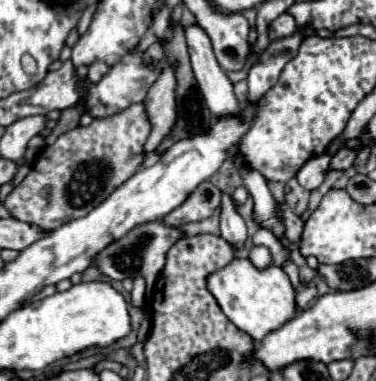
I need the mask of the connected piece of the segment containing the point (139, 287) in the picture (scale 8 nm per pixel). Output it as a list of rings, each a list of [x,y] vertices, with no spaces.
[[[137,276],[131,292],[131,304],[133,306],[143,306],[143,296],[145,296],[145,278]]]

